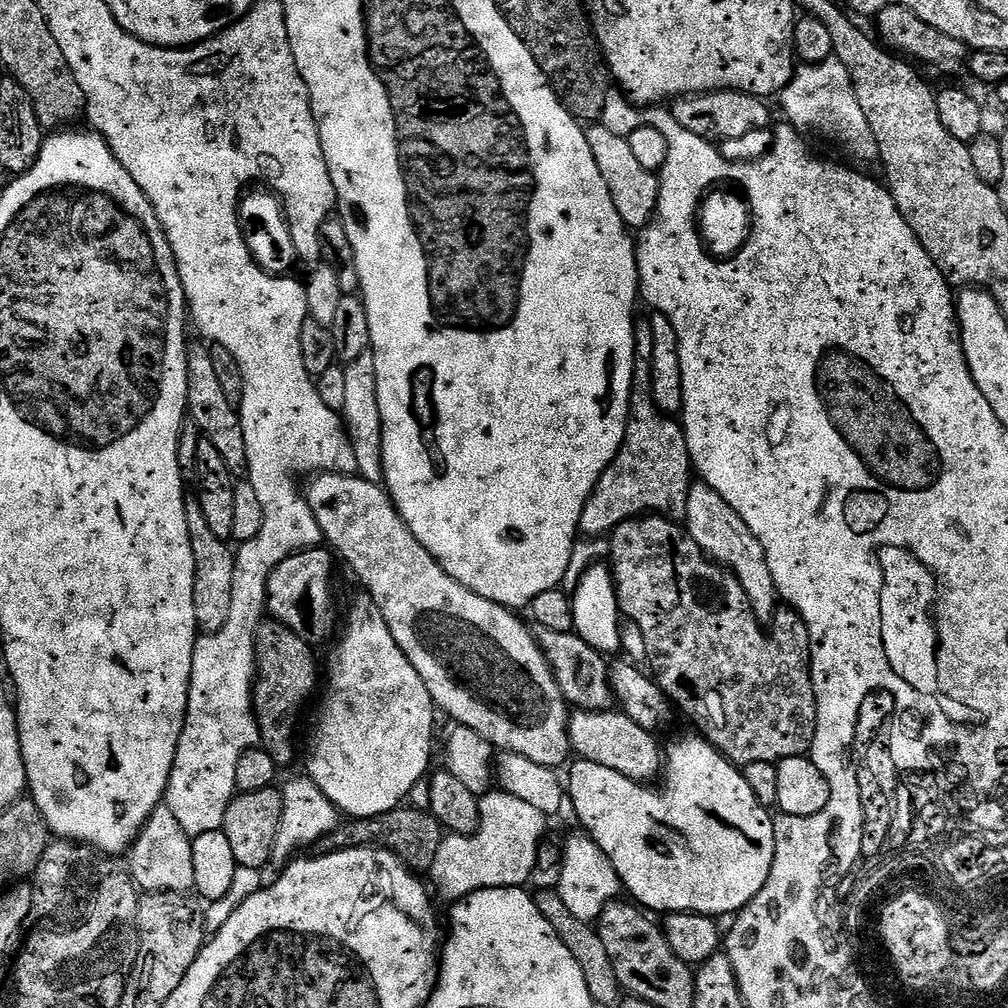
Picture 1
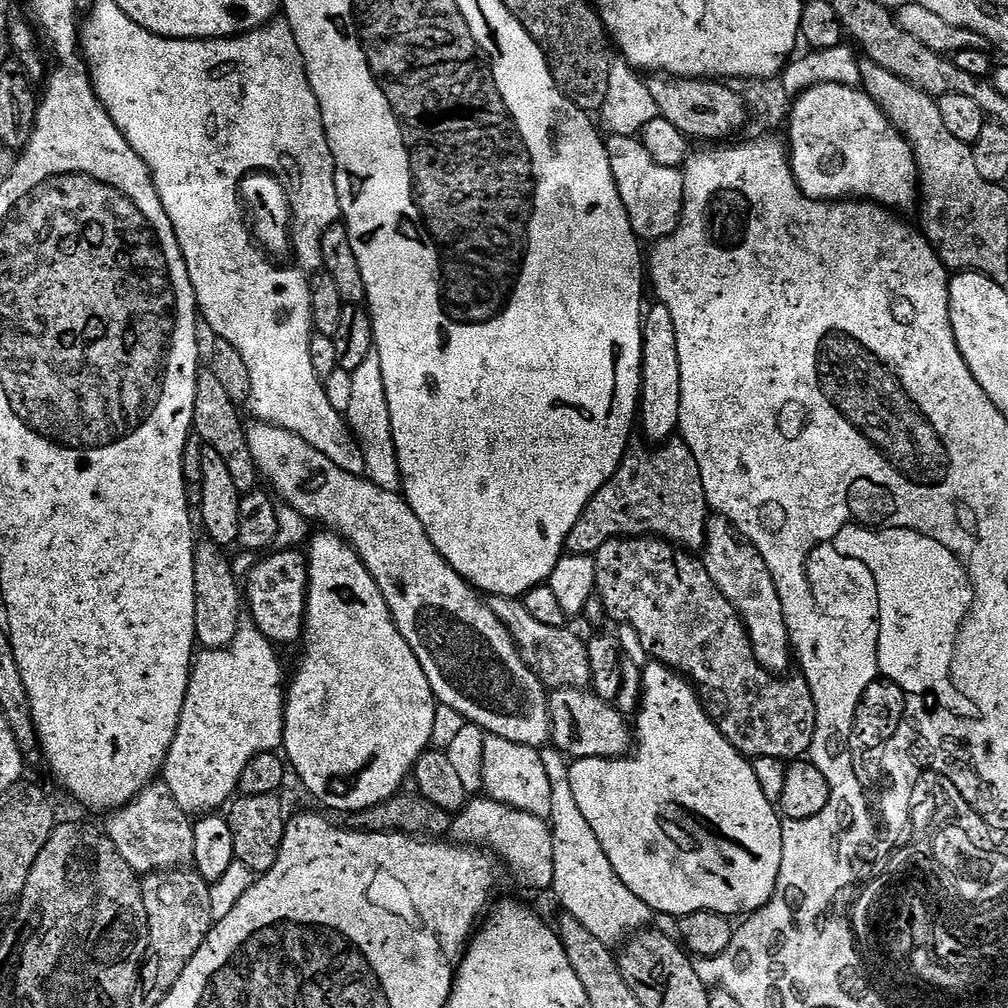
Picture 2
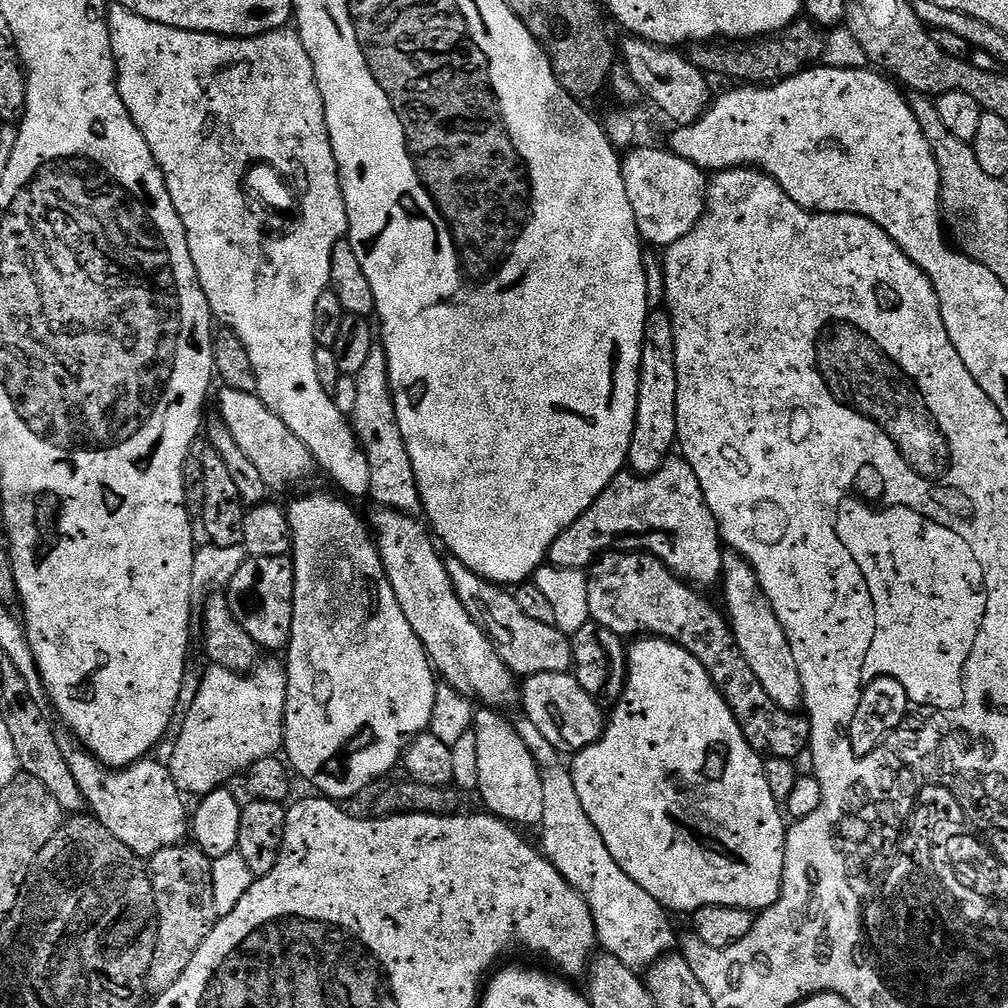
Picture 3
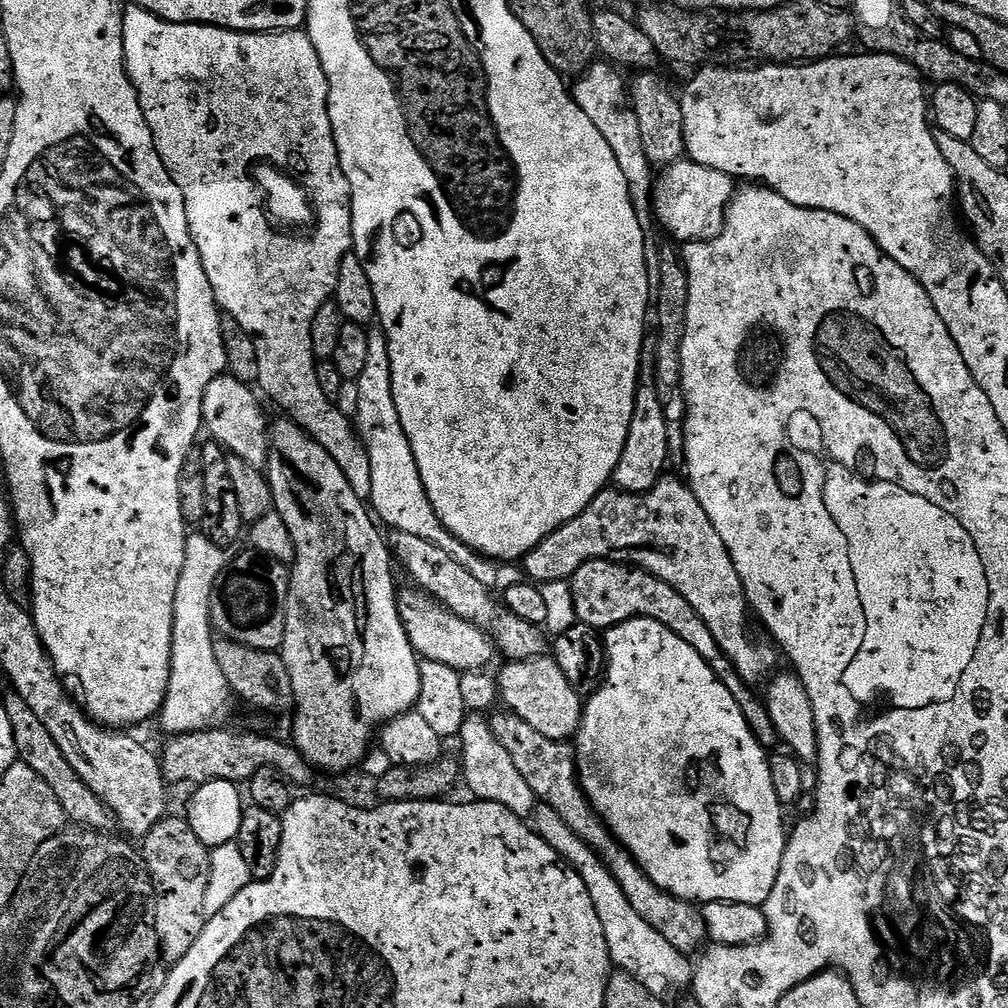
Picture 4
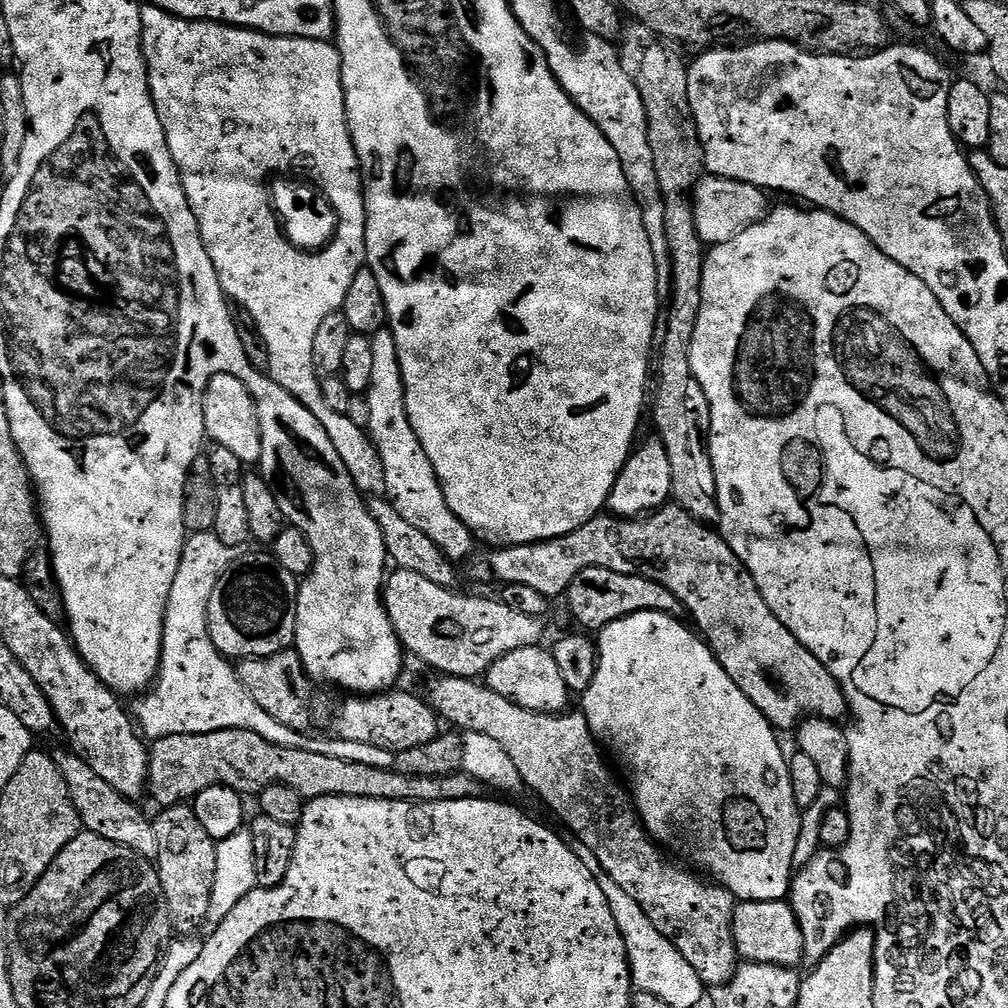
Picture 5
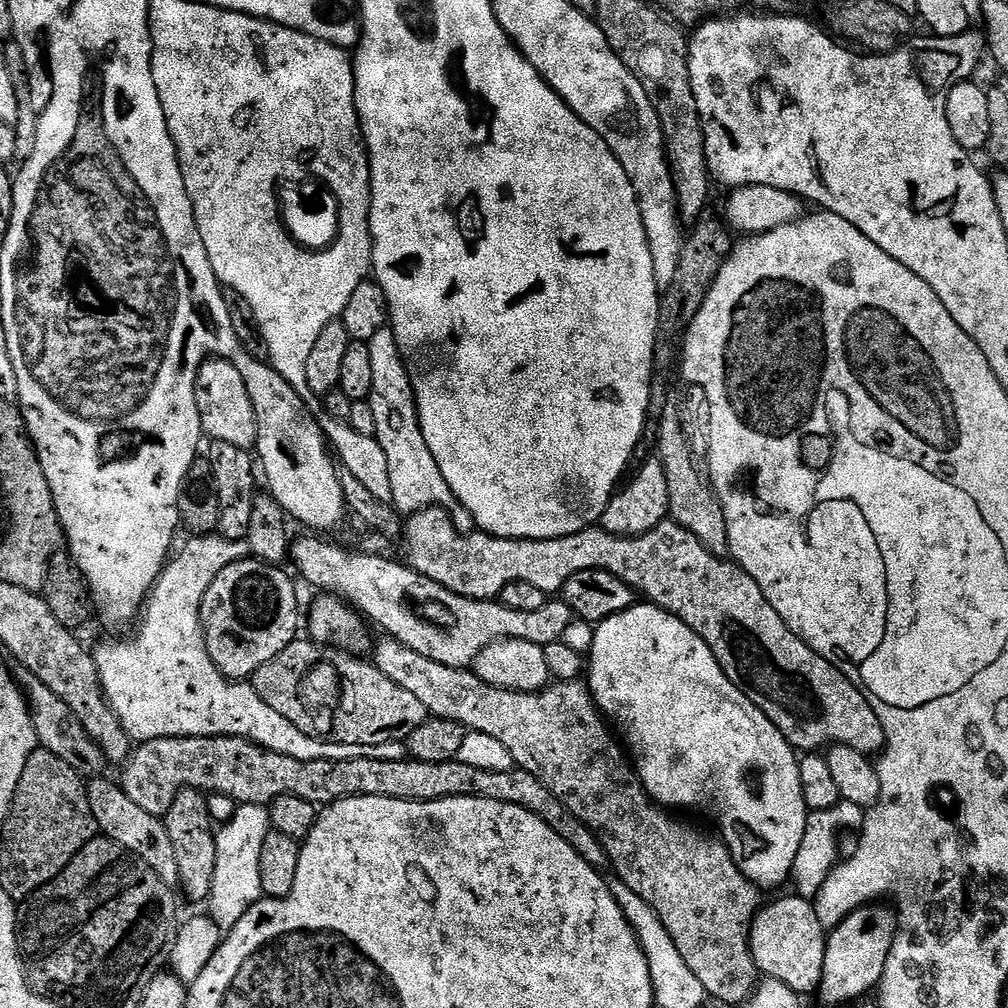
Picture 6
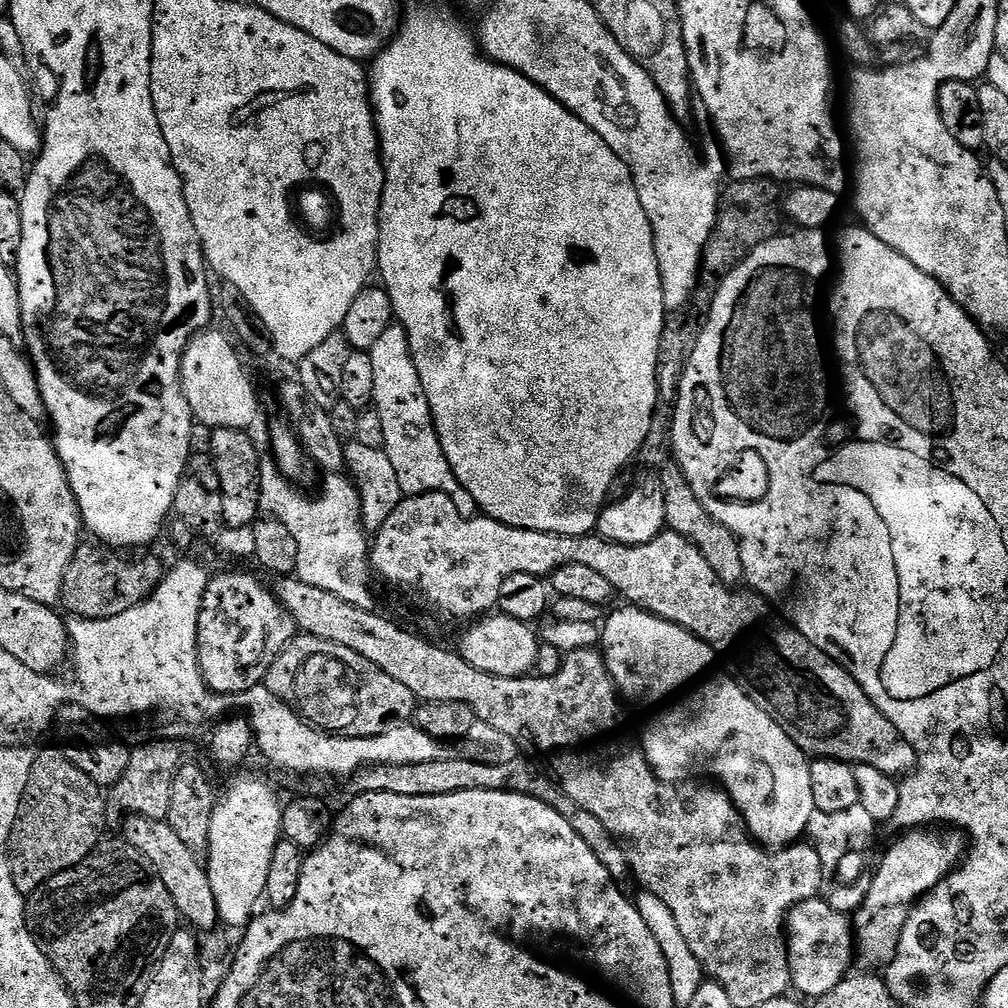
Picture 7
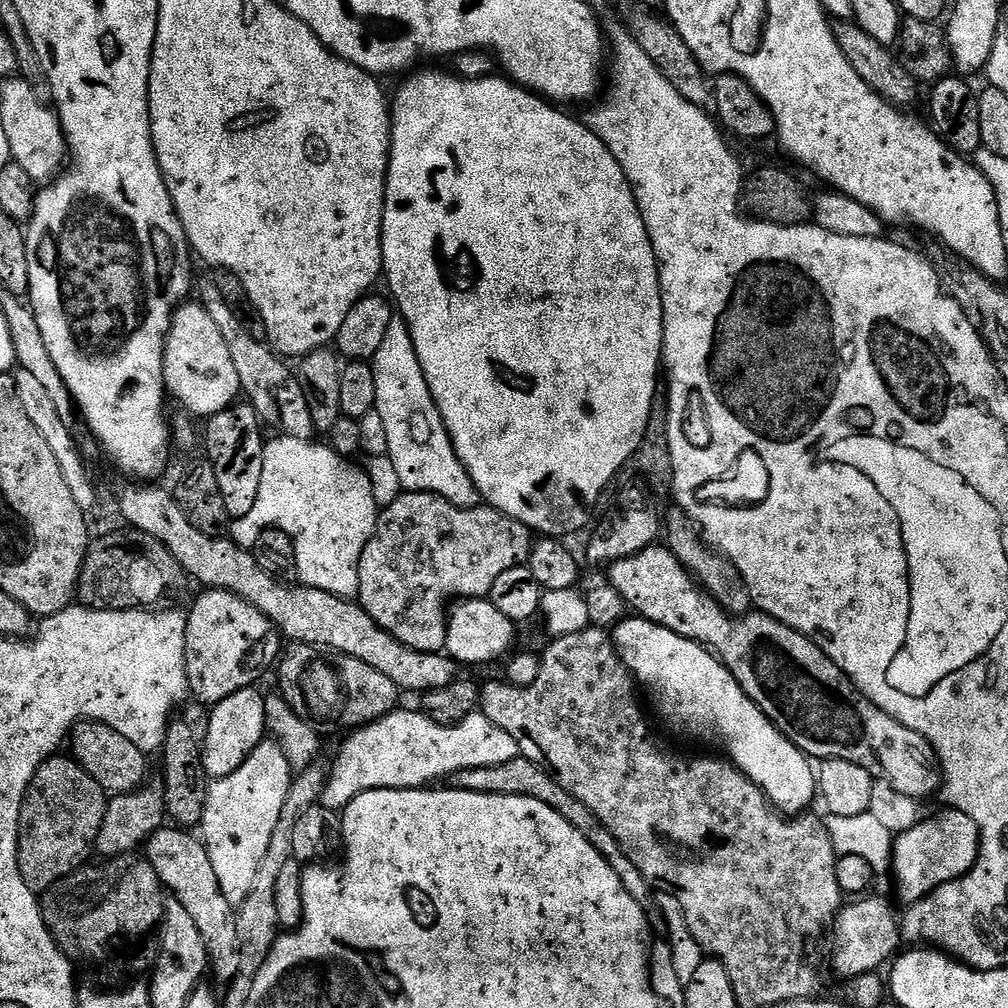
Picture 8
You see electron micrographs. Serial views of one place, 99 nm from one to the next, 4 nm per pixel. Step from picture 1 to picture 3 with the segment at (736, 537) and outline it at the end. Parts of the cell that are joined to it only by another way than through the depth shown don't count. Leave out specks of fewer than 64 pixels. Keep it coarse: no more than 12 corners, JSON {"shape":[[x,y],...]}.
{"shape":[[725,553],[736,648],[775,704],[803,707],[794,652],[753,568]]}

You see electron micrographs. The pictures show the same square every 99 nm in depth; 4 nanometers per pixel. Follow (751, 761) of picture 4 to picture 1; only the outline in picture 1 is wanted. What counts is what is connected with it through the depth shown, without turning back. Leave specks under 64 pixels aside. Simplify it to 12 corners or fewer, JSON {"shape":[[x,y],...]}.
{"shape":[[699,734],[661,788],[577,759],[570,806],[649,913],[739,914],[774,816]]}

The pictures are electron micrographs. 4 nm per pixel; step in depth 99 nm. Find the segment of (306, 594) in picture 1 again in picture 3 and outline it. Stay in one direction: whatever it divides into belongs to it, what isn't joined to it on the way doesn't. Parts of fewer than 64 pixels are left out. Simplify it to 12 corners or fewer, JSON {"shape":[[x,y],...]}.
{"shape":[[249,556],[226,586],[260,649],[287,649],[294,566]]}

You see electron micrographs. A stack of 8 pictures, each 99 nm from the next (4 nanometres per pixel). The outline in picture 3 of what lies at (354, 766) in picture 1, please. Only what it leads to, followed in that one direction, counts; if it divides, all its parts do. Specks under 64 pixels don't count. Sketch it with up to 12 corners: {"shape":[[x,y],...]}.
{"shape":[[286,508],[283,751],[347,802],[429,731],[438,676],[365,517]]}

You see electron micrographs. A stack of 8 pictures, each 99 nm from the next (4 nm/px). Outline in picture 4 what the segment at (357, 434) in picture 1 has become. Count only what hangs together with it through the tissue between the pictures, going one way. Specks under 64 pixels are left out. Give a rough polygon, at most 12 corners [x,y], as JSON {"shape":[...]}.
{"shape":[[368,333],[355,423],[379,523],[495,589],[499,567],[442,526],[396,416],[388,340]]}

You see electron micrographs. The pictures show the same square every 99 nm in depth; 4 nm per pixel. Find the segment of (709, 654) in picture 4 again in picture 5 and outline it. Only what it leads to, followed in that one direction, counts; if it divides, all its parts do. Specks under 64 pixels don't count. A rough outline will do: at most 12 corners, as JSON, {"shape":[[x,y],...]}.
{"shape":[[582,570],[566,601],[581,629],[681,611],[645,576]]}

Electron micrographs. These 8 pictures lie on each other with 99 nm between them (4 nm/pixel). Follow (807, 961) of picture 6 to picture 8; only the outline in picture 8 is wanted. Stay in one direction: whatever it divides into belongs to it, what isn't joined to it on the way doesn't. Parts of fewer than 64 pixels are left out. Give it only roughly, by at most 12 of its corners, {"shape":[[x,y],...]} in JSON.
{"shape":[[884,896],[845,903],[832,968],[876,972],[897,955],[902,920]]}

